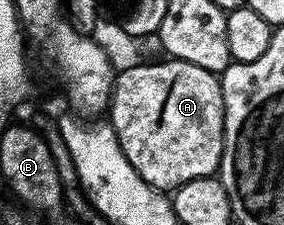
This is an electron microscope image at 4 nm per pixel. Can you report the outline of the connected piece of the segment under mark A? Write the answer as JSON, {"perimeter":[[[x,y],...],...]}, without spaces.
{"perimeter":[[[175,59],[163,60],[153,65],[141,63],[115,74],[110,124],[136,176],[146,179],[146,183],[158,191],[175,191],[190,183],[190,179],[211,177],[219,170],[224,146],[224,96],[220,77],[206,71],[206,67],[194,67],[194,63]]]}

